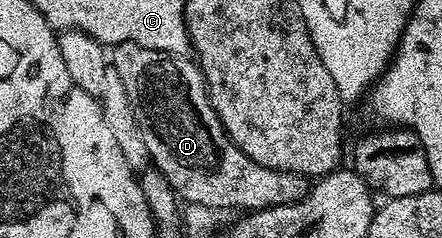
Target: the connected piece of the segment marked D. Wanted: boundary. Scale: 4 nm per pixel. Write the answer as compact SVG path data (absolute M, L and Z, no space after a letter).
M136 43L114 44L114 46L112 46L109 51L109 63L110 63L110 66L114 67L116 73L118 73L118 75L121 77L121 81L125 81L125 93L129 93L129 105L133 105L133 117L137 117L137 129L141 129L141 137L145 137L145 149L147 150L150 162L155 166L155 168L157 168L157 170L159 170L159 172L161 172L164 175L164 177L167 178L167 180L169 181L169 185L173 188L176 196L178 196L180 200L186 201L186 199L188 199L188 201L191 203L200 203L200 205L203 206L200 208L203 208L203 209L211 209L207 207L243 207L239 209L251 209L254 207L256 208L274 207L275 204L277 203L294 203L302 199L303 196L307 194L309 190L309 183L308 183L308 180L304 178L304 176L297 175L295 174L294 171L279 171L278 168L276 167L266 167L265 165L261 165L257 161L253 161L247 156L247 154L245 154L241 150L241 148L239 148L237 144L234 143L232 139L230 139L229 136L227 136L227 130L223 128L223 126L221 125L221 121L217 117L217 113L213 110L213 108L211 108L211 100L207 98L207 88L203 82L202 74L194 73L195 75L183 76L182 69L179 68L177 64L175 64L178 62L176 62L176 60L172 58L172 56L168 55L166 51L158 51L157 49L149 49L148 47L142 47L141 45L137 45Z

